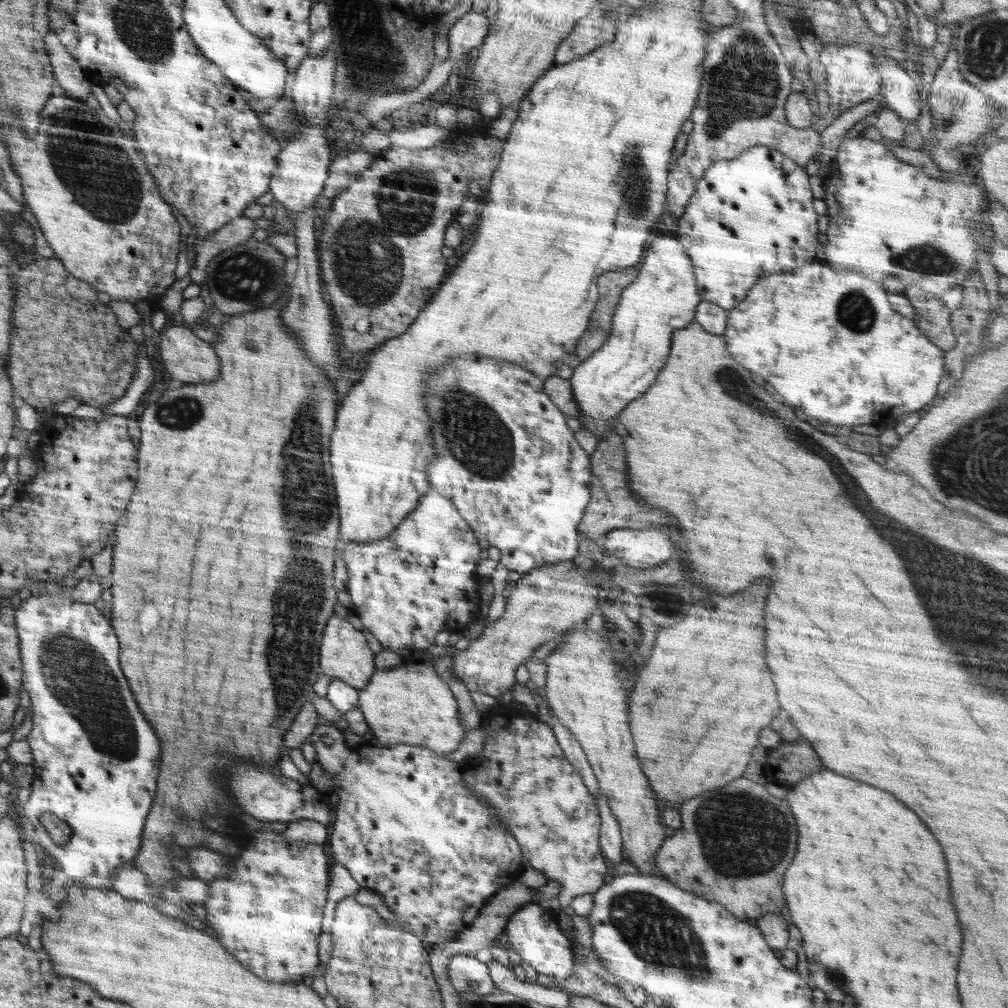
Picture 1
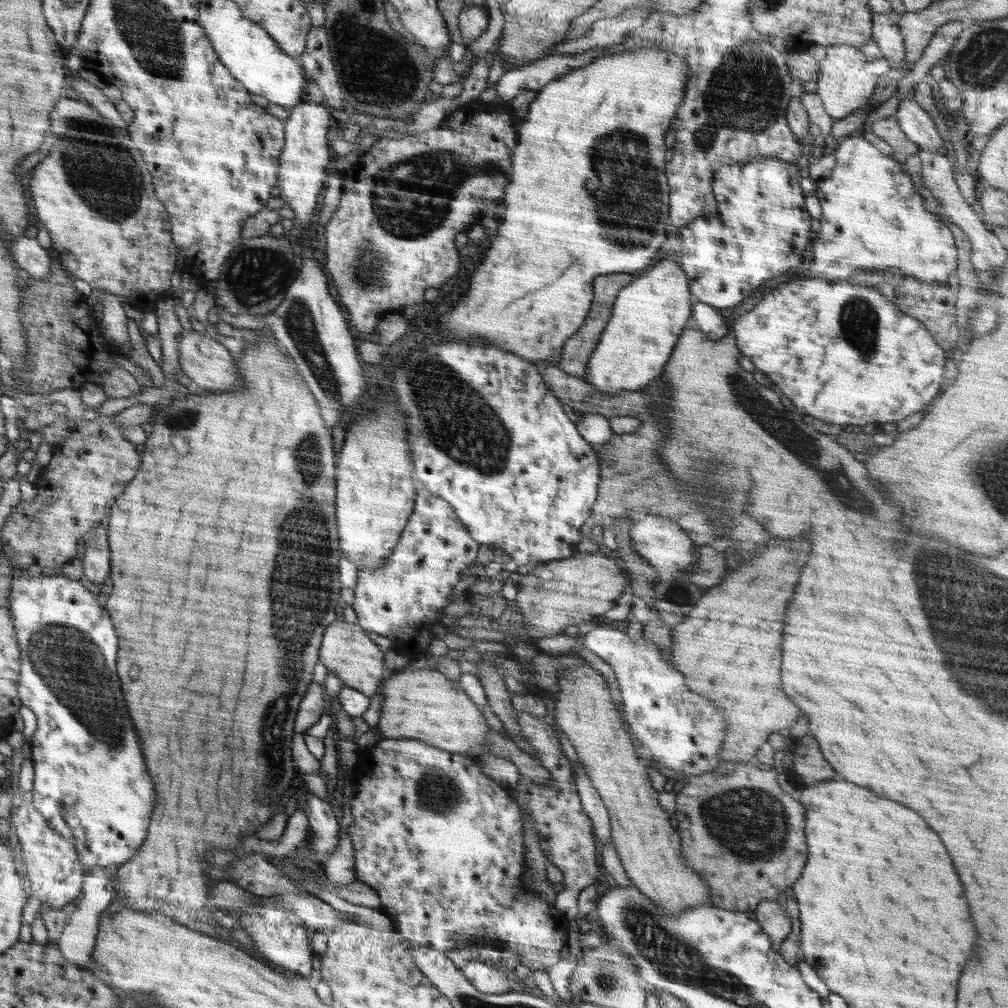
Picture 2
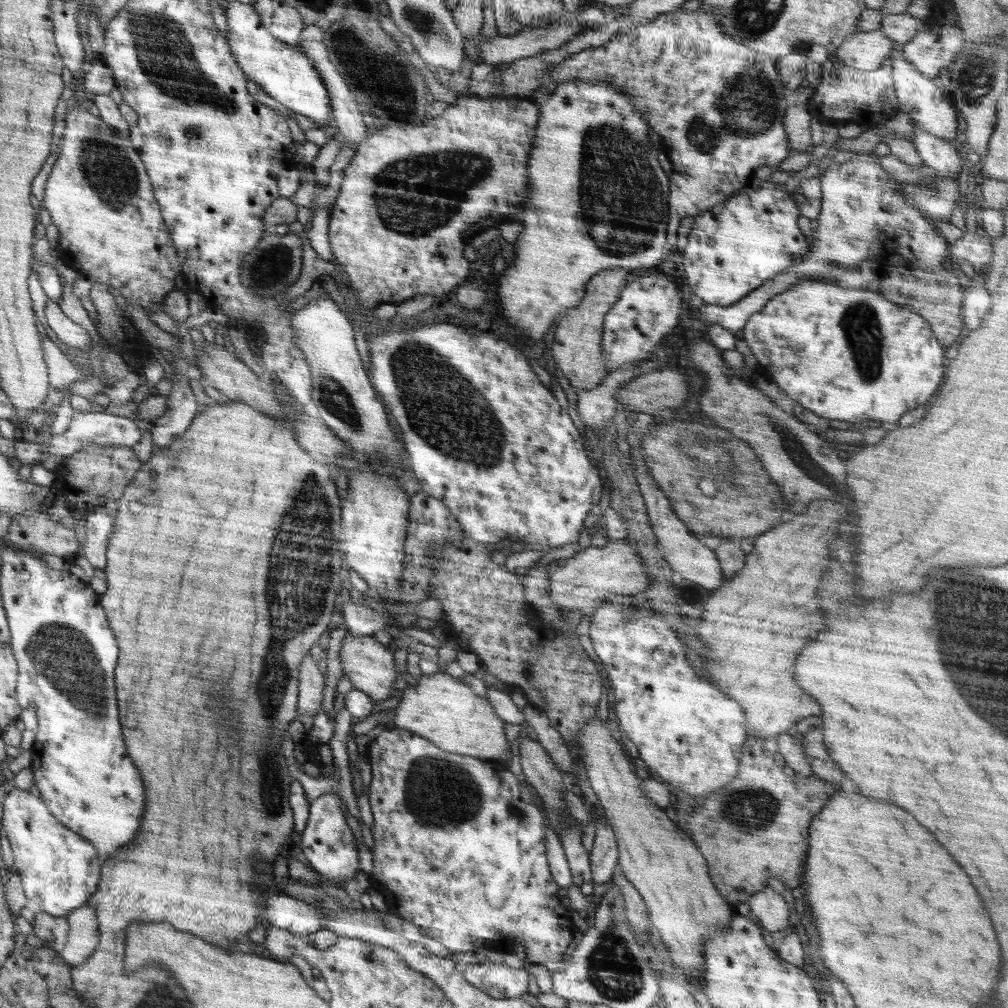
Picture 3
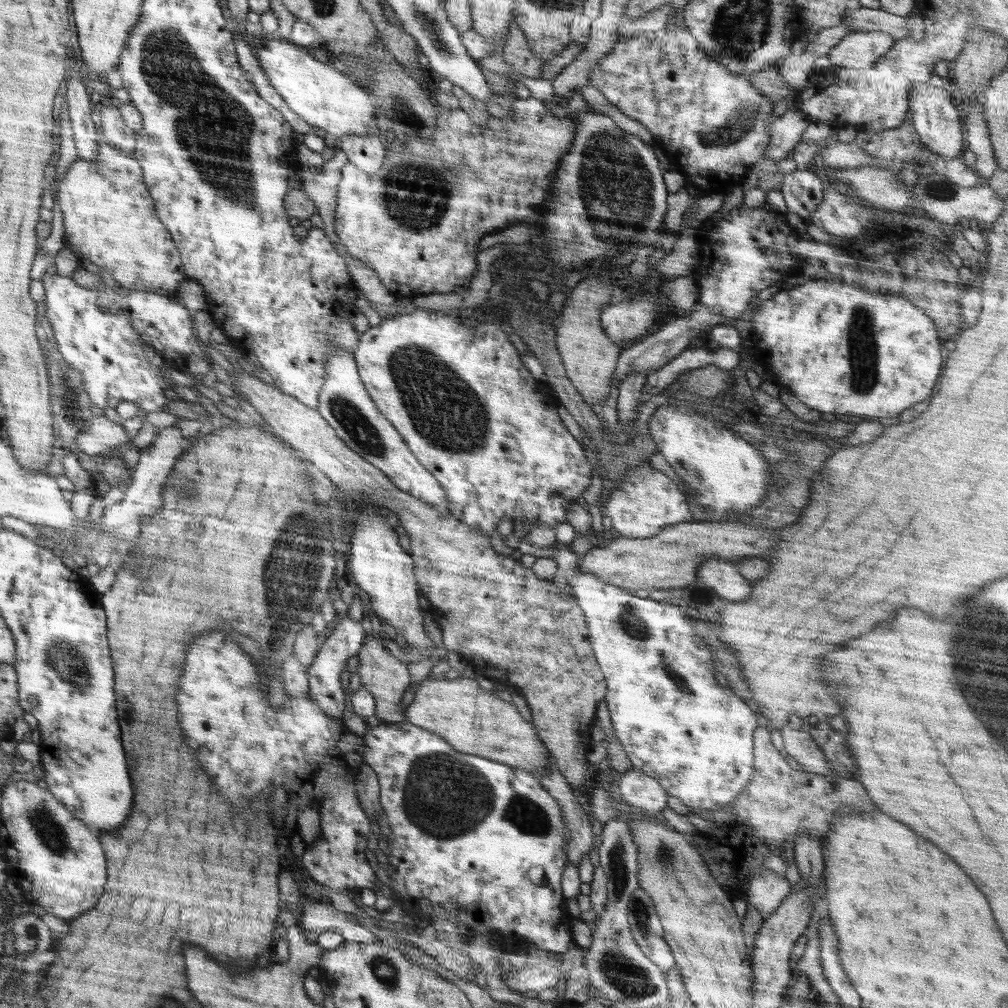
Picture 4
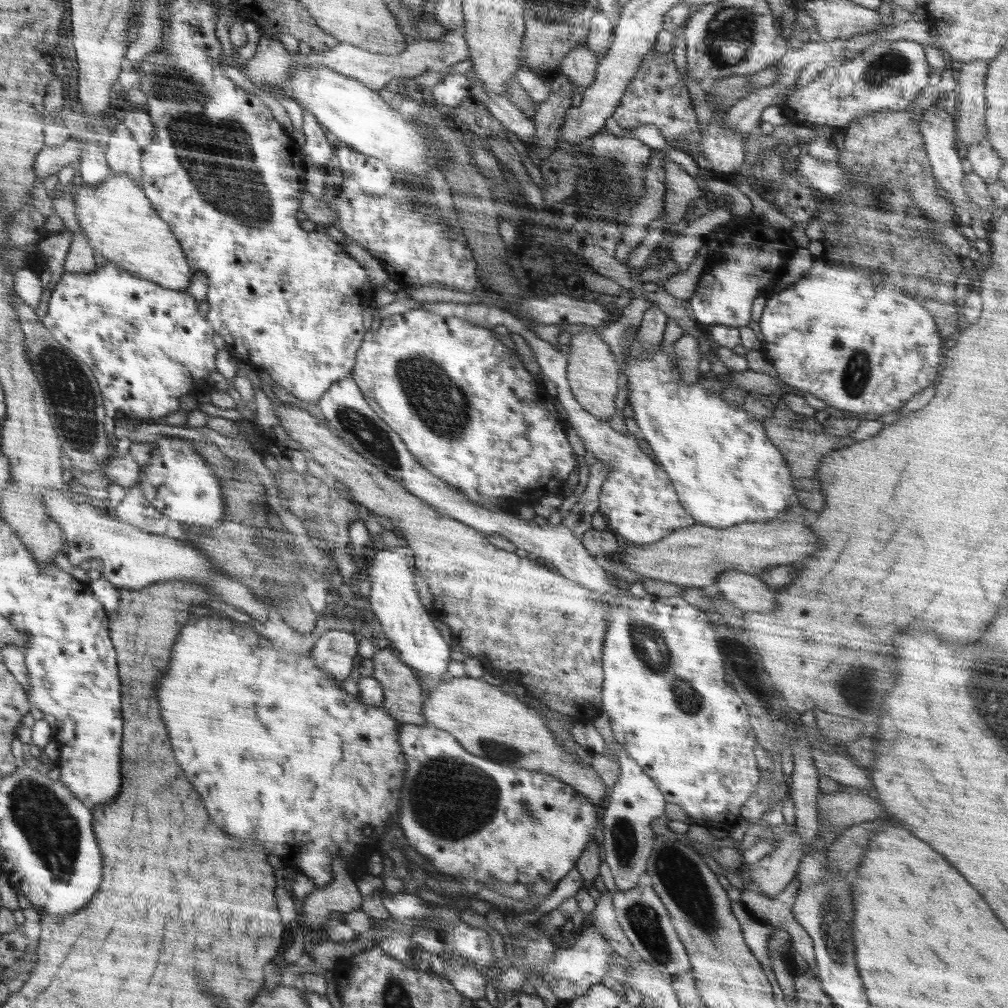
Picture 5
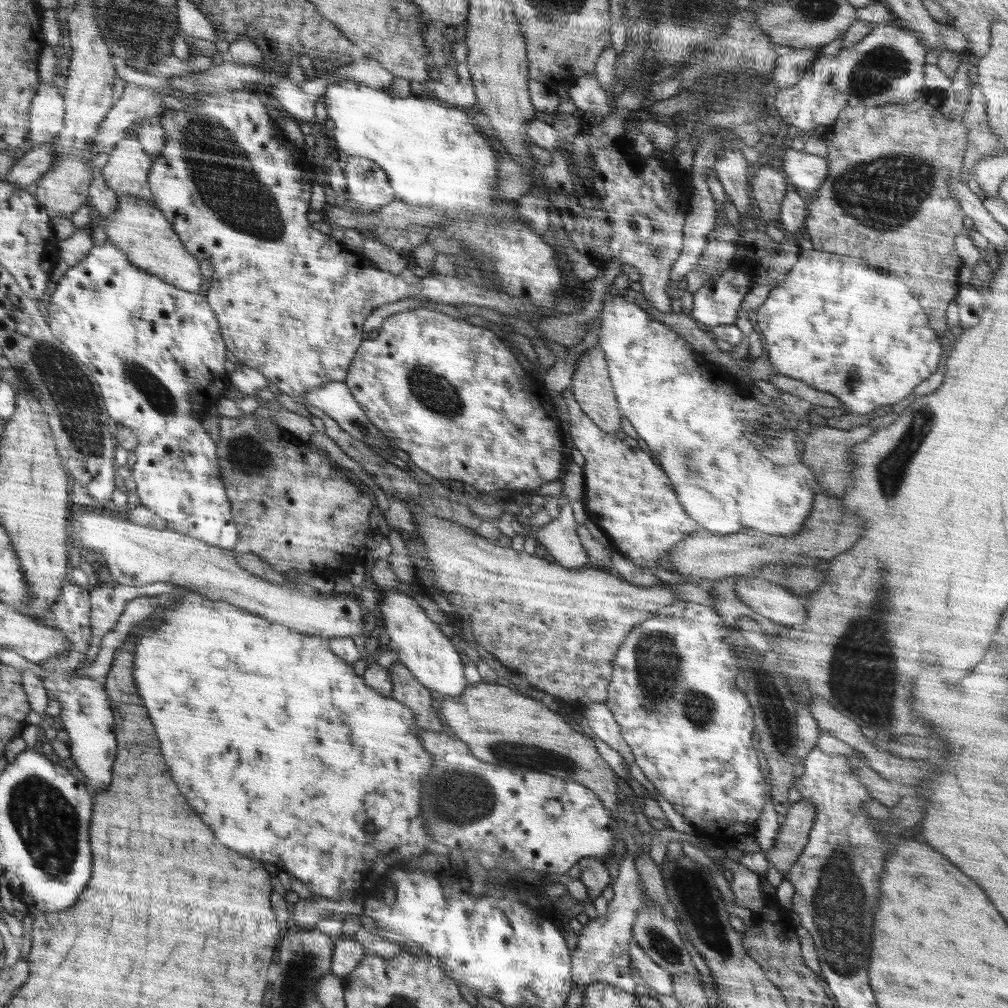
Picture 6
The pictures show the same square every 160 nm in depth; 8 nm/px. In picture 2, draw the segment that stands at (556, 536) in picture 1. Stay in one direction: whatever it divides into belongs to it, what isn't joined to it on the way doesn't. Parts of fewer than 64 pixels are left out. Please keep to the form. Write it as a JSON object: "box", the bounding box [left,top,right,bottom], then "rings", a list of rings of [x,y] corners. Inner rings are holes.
{"box":[392,339,601,566],"rings":[[[448,339],[445,340],[445,343],[438,341],[438,343],[426,347],[426,350],[418,349],[418,352],[410,354],[406,358],[406,362],[402,362],[400,368],[394,372],[392,390],[394,390],[396,398],[400,400],[400,408],[406,414],[406,424],[410,430],[411,450],[414,452],[412,454],[414,479],[419,487],[433,492],[450,504],[458,520],[462,522],[474,540],[481,545],[494,545],[502,548],[518,566],[526,566],[526,564],[534,566],[538,562],[543,564],[578,554],[578,545],[581,541],[580,527],[589,522],[591,508],[597,499],[601,477],[600,460],[594,453],[592,445],[580,436],[577,426],[564,413],[560,401],[546,386],[535,363],[528,362],[526,359],[490,344],[474,344],[474,341]]]}

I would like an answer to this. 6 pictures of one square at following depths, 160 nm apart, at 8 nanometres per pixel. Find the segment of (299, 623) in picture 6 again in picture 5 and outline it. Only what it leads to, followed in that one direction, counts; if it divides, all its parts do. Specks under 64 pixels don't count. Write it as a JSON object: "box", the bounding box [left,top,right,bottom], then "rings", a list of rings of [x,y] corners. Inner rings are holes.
{"box":[43,491,270,622],"rings":[[[46,491],[43,500],[50,518],[65,532],[66,554],[70,554],[70,560],[78,564],[80,560],[101,558],[105,566],[103,575],[114,586],[144,588],[158,580],[172,580],[176,576],[186,576],[186,580],[198,580],[204,582],[206,588],[208,586],[214,588],[214,592],[220,594],[218,600],[238,606],[254,620],[266,622],[270,618],[270,612],[264,608],[264,602],[256,600],[244,584],[228,580],[218,570],[214,570],[210,560],[190,544],[182,544],[168,536],[156,536],[146,532],[145,529],[136,528],[98,504],[74,503],[70,494],[60,491]]]}

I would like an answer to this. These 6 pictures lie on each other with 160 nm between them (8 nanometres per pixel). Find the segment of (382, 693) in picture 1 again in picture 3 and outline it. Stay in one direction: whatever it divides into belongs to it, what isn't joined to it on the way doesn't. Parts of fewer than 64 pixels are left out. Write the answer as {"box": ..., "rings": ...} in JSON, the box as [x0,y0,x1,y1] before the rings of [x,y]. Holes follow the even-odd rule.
{"box":[394,672,512,761],"rings":[[[445,672],[422,674],[416,688],[404,690],[396,708],[394,724],[428,738],[446,752],[493,761],[512,758],[511,742],[506,740],[504,733],[504,720],[495,713],[486,698],[475,695],[465,682]]]}

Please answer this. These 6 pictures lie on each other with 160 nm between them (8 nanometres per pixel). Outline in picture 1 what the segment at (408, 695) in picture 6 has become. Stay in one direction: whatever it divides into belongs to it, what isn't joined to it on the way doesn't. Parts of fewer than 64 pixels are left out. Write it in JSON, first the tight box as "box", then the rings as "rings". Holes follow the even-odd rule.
{"box":[321,614,377,690],"rings":[[[335,614],[330,615],[321,649],[321,668],[324,675],[331,679],[340,679],[349,686],[362,690],[367,680],[377,671],[375,656],[360,630],[356,630],[347,620],[340,619]]]}

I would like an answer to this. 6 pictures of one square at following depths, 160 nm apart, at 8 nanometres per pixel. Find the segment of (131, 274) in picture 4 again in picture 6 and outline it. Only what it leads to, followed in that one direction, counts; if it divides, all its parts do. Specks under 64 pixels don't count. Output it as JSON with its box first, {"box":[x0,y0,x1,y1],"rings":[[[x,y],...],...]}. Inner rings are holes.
{"box":[93,196,205,293],"rings":[[[121,196],[117,204],[118,208],[106,218],[98,216],[95,211],[93,224],[102,225],[106,239],[128,256],[130,264],[153,273],[185,292],[199,293],[202,290],[202,278],[205,277],[202,276],[201,266],[198,266],[198,259],[186,252],[179,236],[172,231],[170,223],[155,207],[155,203],[142,197]]]}

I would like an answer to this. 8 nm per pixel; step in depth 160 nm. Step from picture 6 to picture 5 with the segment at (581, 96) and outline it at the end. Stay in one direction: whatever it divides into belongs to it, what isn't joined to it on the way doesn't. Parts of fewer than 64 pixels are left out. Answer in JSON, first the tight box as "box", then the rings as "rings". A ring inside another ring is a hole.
{"box":[560,41,598,94],"rings":[[[584,41],[576,45],[562,59],[560,69],[570,81],[577,84],[577,90],[581,94],[596,79],[595,72],[598,65],[597,56],[589,49],[587,41]]]}

